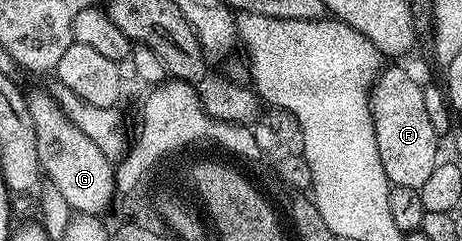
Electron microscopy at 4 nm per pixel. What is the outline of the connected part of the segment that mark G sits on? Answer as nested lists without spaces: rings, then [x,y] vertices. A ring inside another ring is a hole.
[[[48,93],[32,96],[28,101],[34,118],[38,158],[41,171],[50,178],[51,187],[59,190],[71,211],[79,215],[101,215],[115,193],[115,169],[102,150],[64,116],[60,105]]]

